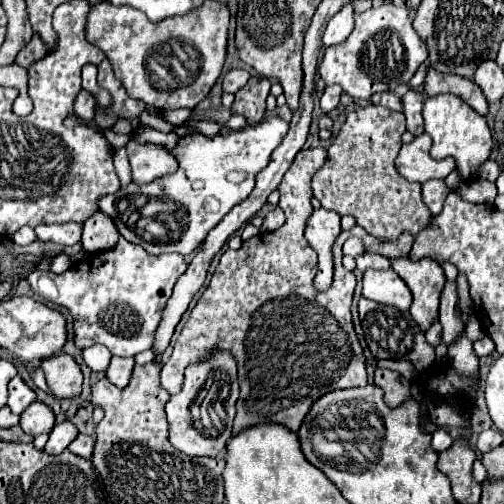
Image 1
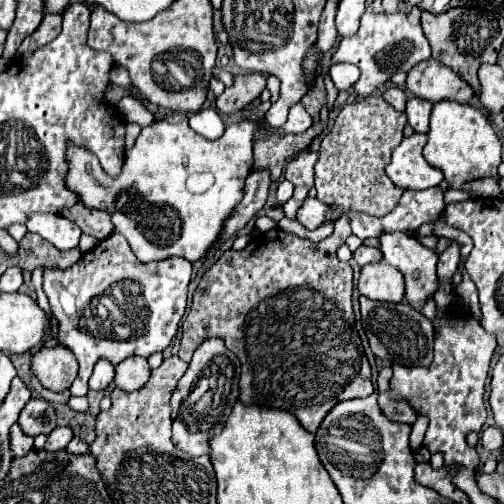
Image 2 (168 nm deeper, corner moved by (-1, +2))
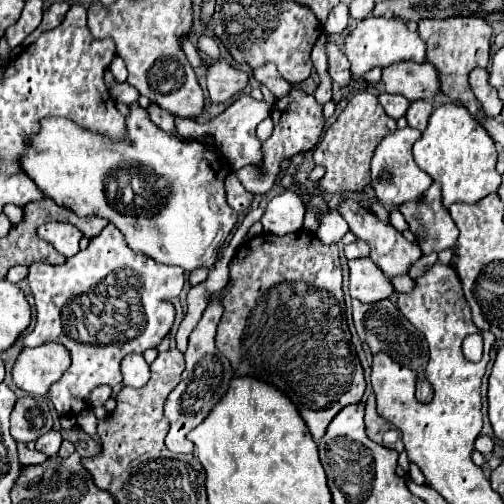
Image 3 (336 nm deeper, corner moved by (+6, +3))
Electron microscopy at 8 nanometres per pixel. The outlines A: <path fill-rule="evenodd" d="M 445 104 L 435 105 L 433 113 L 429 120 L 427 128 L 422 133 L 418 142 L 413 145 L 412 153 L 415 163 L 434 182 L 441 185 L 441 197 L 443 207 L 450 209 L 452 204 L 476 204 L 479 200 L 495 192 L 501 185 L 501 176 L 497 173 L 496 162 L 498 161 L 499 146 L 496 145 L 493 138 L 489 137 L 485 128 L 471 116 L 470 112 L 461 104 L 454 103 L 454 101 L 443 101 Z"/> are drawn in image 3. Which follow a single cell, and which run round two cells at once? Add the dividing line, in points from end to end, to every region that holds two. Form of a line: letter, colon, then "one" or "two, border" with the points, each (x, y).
A: one

